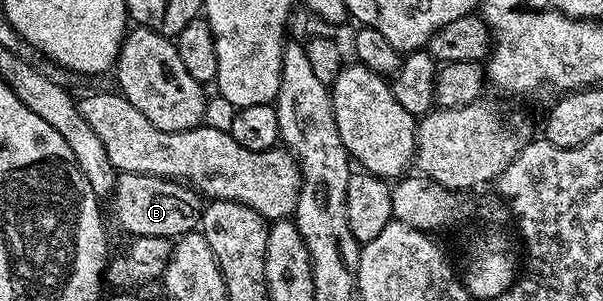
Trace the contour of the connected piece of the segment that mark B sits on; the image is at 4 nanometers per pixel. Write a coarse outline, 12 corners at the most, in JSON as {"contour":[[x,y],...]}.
{"contour":[[120,173],[109,203],[128,235],[172,240],[200,225],[199,191]]}

